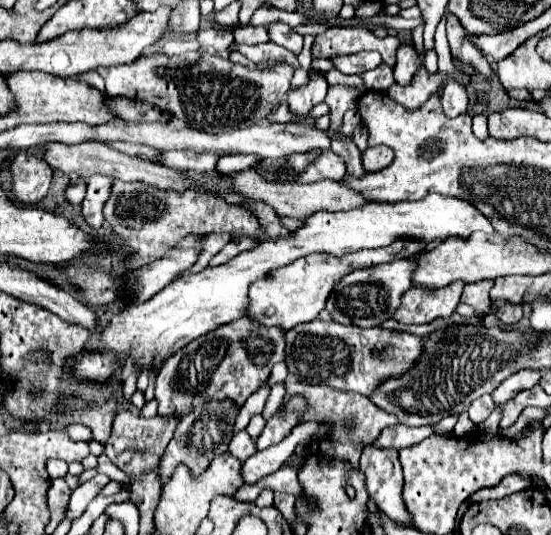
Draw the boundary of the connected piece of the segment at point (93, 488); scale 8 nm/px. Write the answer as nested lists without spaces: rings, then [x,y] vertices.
[[[96,475],[94,479],[86,481],[86,483],[80,485],[78,489],[74,489],[74,491],[72,491],[72,497],[70,497],[70,513],[68,513],[70,519],[82,515],[84,509],[86,509],[86,505],[100,493],[100,489],[102,489],[108,481],[110,481],[110,479],[108,479],[106,475]]]

